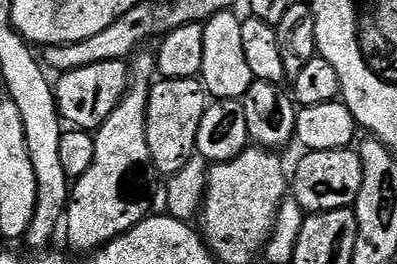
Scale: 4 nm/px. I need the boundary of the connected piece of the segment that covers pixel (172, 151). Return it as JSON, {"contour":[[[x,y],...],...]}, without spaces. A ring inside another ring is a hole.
{"contour":[[[192,77],[161,79],[150,88],[147,103],[147,147],[151,147],[153,168],[158,174],[172,175],[182,171],[194,157],[197,151],[199,123],[205,114],[206,104],[204,85]]]}

